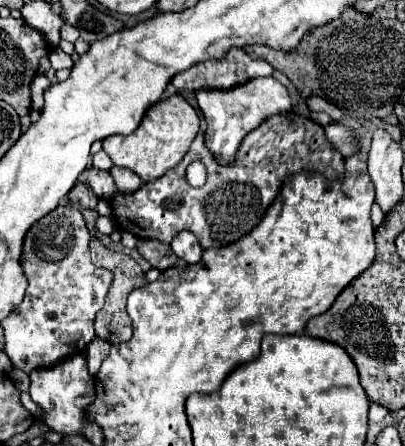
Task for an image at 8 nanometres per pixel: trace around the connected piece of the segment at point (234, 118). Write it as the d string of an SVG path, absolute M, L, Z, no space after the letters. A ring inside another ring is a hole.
M272 76L254 78L254 80L248 80L246 84L242 84L242 86L238 84L230 90L198 90L196 100L208 122L206 146L214 152L214 156L220 164L234 162L234 154L236 154L242 138L248 132L252 132L254 128L258 128L266 118L292 110L288 90L280 82L276 82Z

